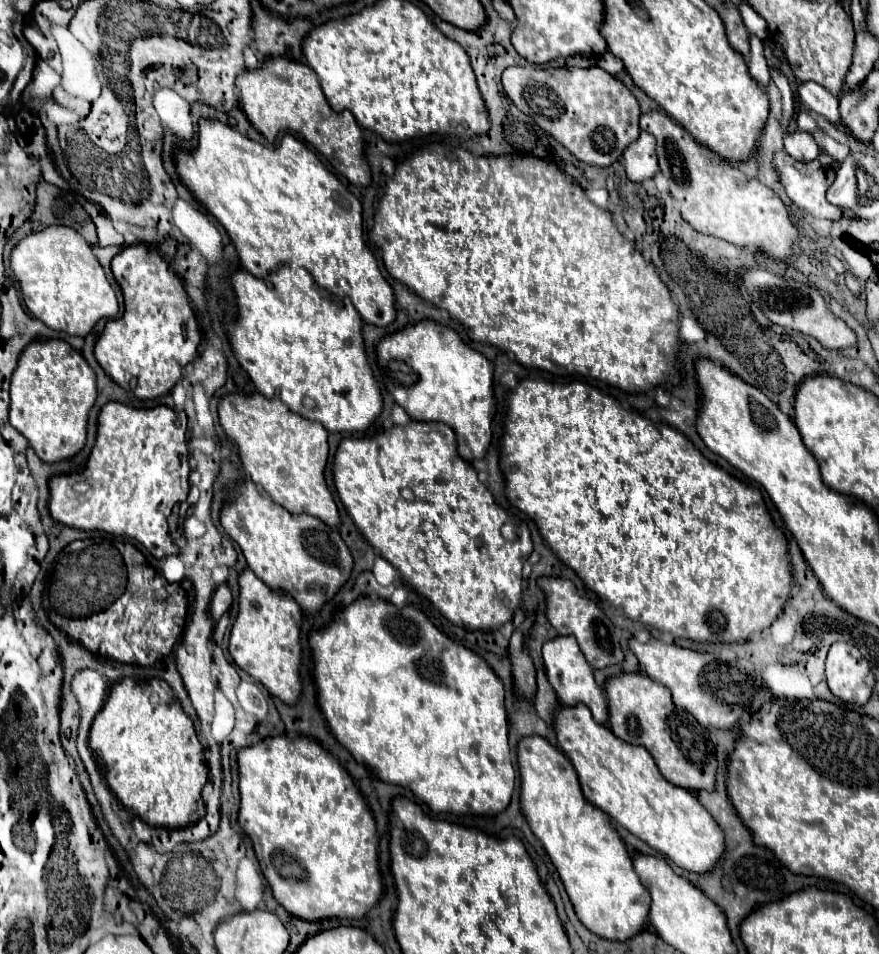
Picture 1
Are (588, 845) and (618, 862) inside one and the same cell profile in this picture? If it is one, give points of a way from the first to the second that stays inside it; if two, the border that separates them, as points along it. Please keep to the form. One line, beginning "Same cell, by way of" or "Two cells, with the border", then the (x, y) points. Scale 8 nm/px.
Same cell, by way of (603, 850)

